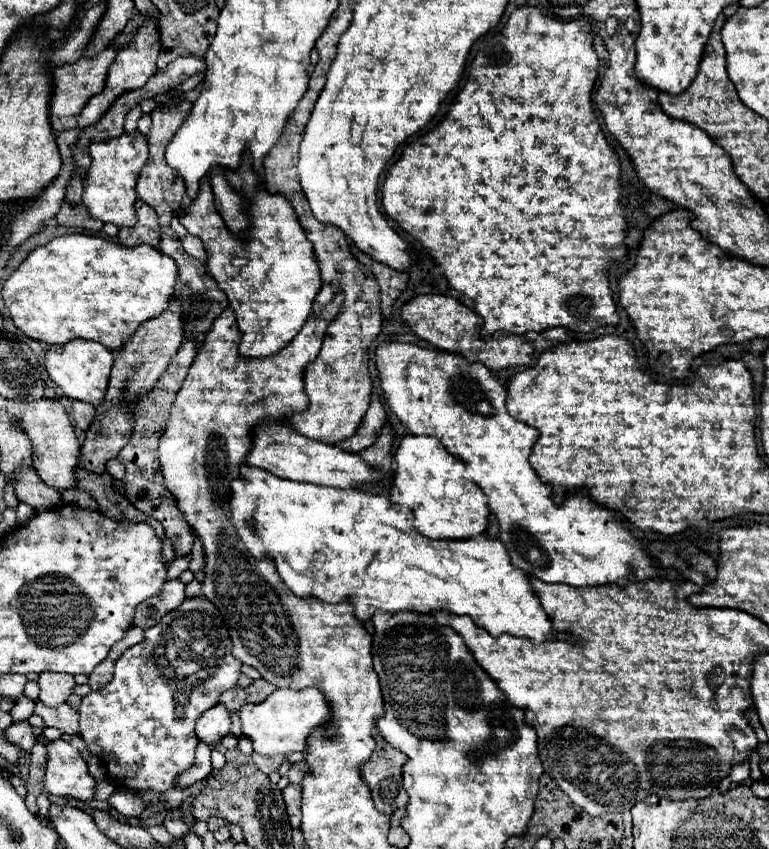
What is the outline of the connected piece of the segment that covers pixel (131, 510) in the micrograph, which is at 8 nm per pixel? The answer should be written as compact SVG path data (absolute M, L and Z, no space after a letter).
M83 468L77 470L77 484L79 488L87 490L99 504L99 512L111 520L135 520L135 522L149 522L155 528L155 534L159 540L165 540L165 530L159 526L153 518L147 518L143 512L137 512L137 508L113 486L113 476L105 474L91 474Z

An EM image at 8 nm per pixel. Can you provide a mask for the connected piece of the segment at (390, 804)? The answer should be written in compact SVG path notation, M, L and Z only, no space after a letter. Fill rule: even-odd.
M373 736L377 742L371 758L361 766L361 776L371 790L375 808L387 816L391 816L397 808L407 806L407 792L403 788L401 768L407 760L403 752L389 746L381 736Z

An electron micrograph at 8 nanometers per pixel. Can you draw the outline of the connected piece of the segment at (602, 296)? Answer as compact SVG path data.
M519 6L511 12L507 24L491 38L491 44L477 52L467 84L457 94L455 106L449 110L447 118L427 132L425 136L413 140L401 154L401 158L389 168L383 188L381 202L385 212L411 236L415 236L425 250L443 268L451 288L461 294L461 302L473 308L483 318L483 334L493 334L497 330L507 330L511 334L525 334L529 330L541 332L547 328L563 326L573 332L593 332L601 326L617 326L619 314L609 288L609 266L613 262L627 260L627 218L619 206L621 194L621 162L613 146L607 142L603 130L599 128L597 114L591 106L591 92L597 80L599 58L593 48L593 24L589 18L561 21L545 15L539 8Z

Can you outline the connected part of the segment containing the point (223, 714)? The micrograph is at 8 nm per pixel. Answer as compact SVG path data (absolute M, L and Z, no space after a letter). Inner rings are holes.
M217 704L215 708L203 712L195 724L195 732L197 738L205 744L219 744L221 738L231 734L231 718L223 704Z

